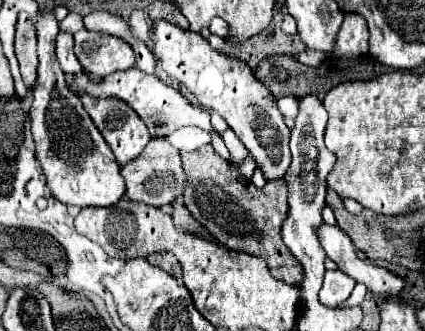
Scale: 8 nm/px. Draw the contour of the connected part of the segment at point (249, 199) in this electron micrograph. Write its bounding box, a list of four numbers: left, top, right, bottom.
[181,145,303,287]

